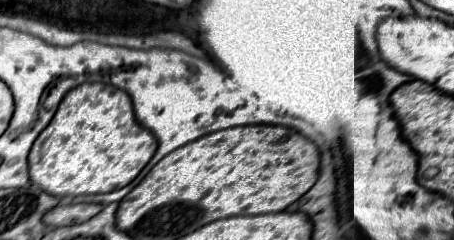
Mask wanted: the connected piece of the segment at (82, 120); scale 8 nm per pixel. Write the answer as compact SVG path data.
M100 82L74 87L28 155L30 181L50 195L110 193L132 183L154 157L158 141L134 117L126 91Z

